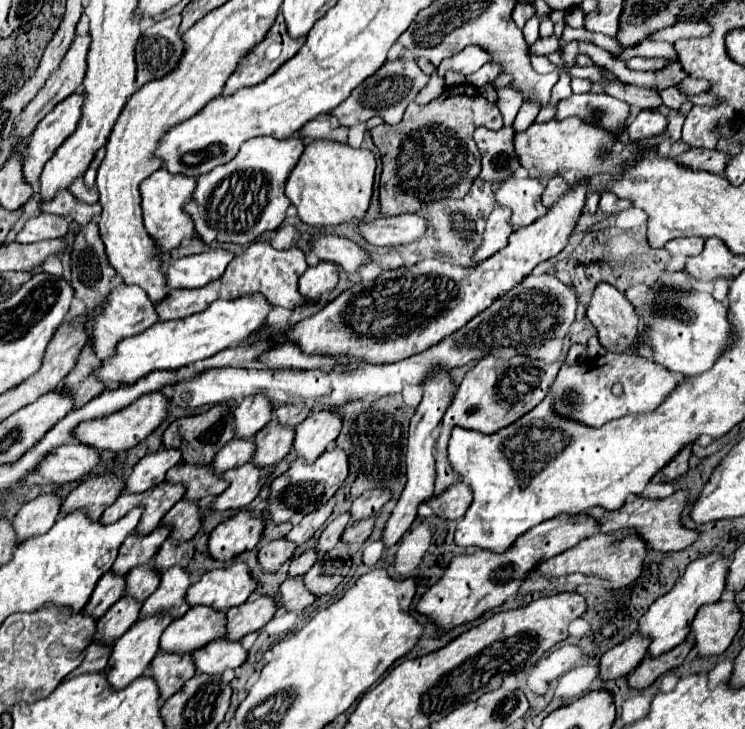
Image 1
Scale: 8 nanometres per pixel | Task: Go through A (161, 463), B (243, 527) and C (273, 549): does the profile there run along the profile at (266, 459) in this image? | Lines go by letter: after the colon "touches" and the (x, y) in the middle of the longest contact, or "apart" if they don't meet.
A: apart
B: apart
C: apart

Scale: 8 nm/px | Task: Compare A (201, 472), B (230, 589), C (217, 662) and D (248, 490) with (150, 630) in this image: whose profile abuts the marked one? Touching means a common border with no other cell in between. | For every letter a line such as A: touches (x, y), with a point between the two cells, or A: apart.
A: apart
B: apart
C: apart
D: apart

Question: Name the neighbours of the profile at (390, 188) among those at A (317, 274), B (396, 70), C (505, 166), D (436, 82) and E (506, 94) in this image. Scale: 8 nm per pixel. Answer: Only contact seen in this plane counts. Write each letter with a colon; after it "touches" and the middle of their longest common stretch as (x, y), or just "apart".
A: apart
B: touches (402, 116)
C: touches (477, 146)
D: touches (430, 101)
E: touches (500, 113)

